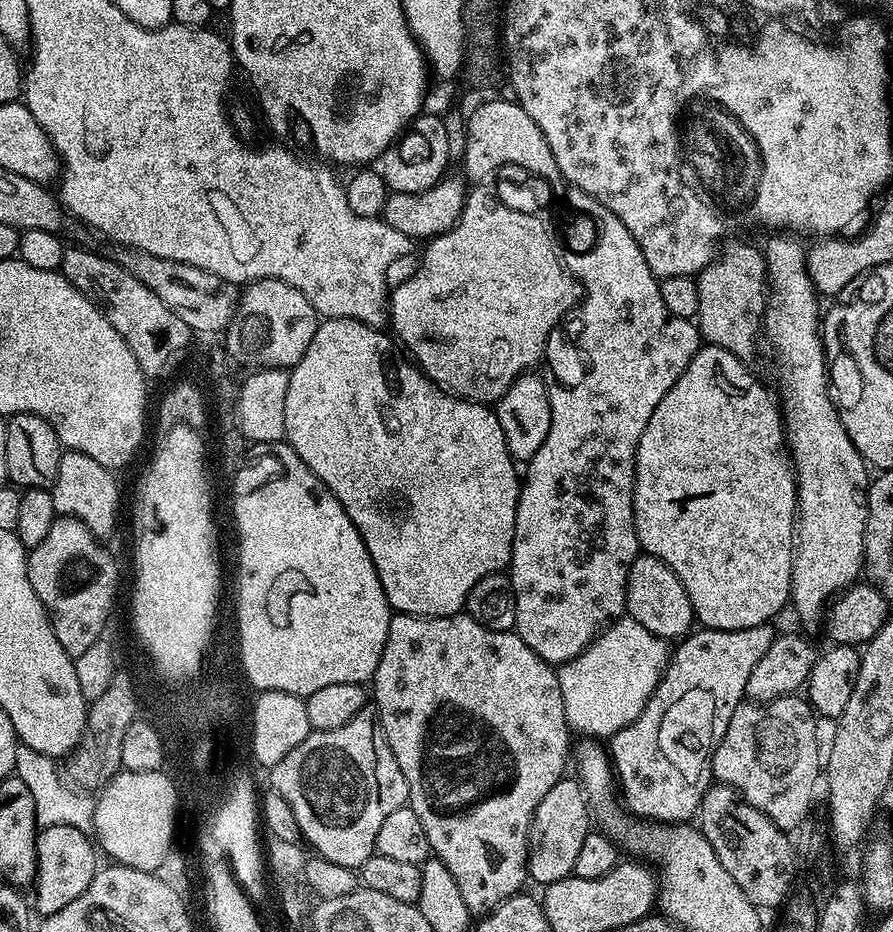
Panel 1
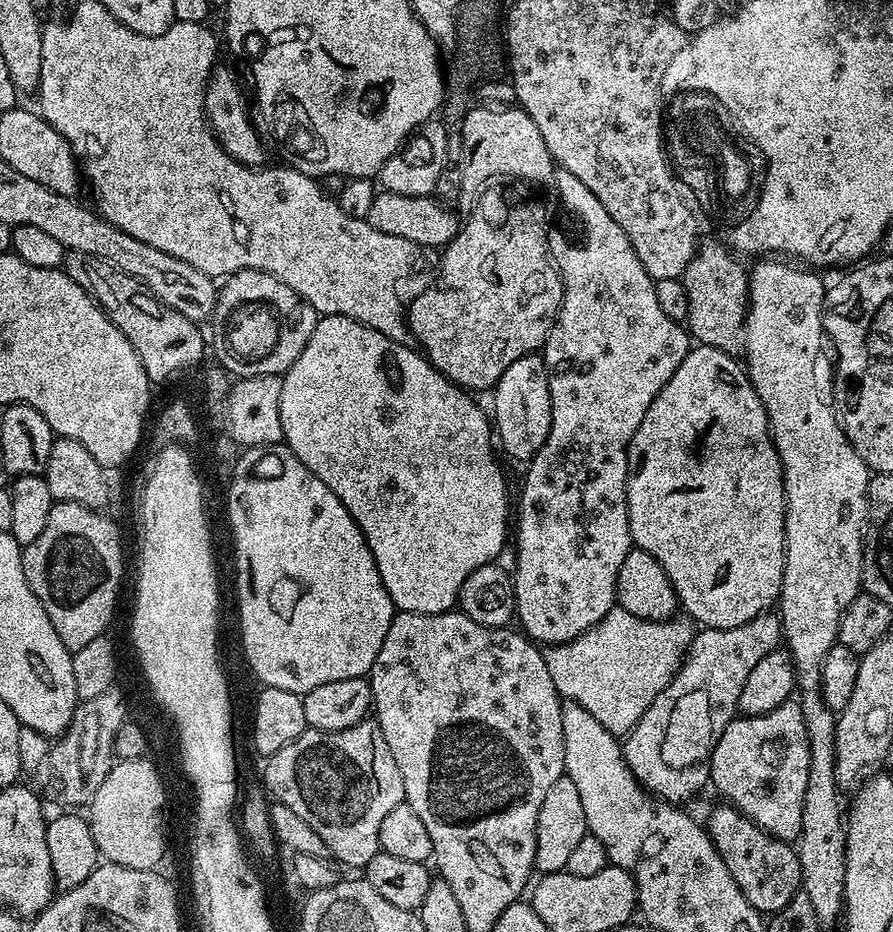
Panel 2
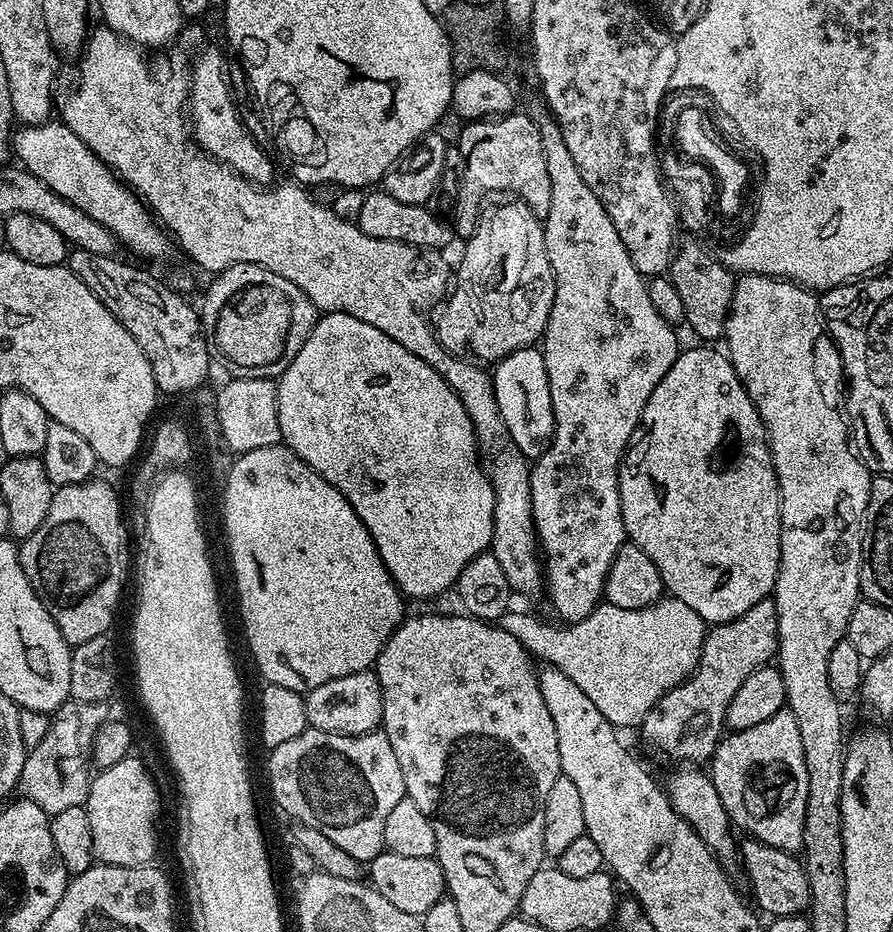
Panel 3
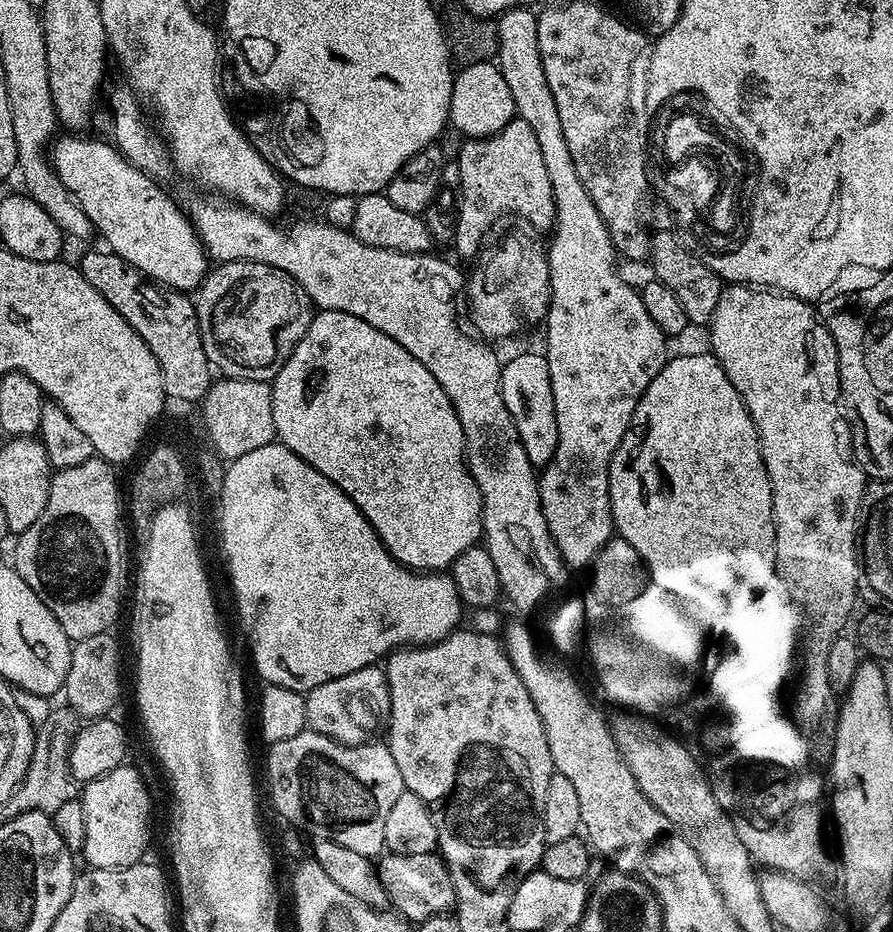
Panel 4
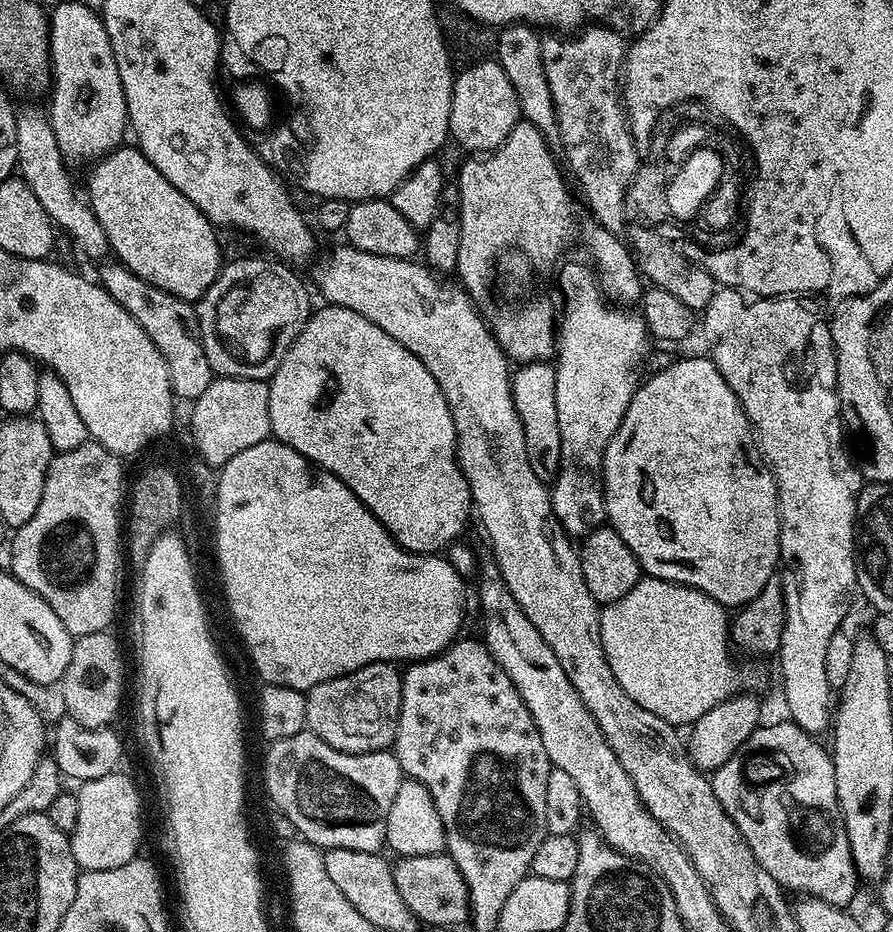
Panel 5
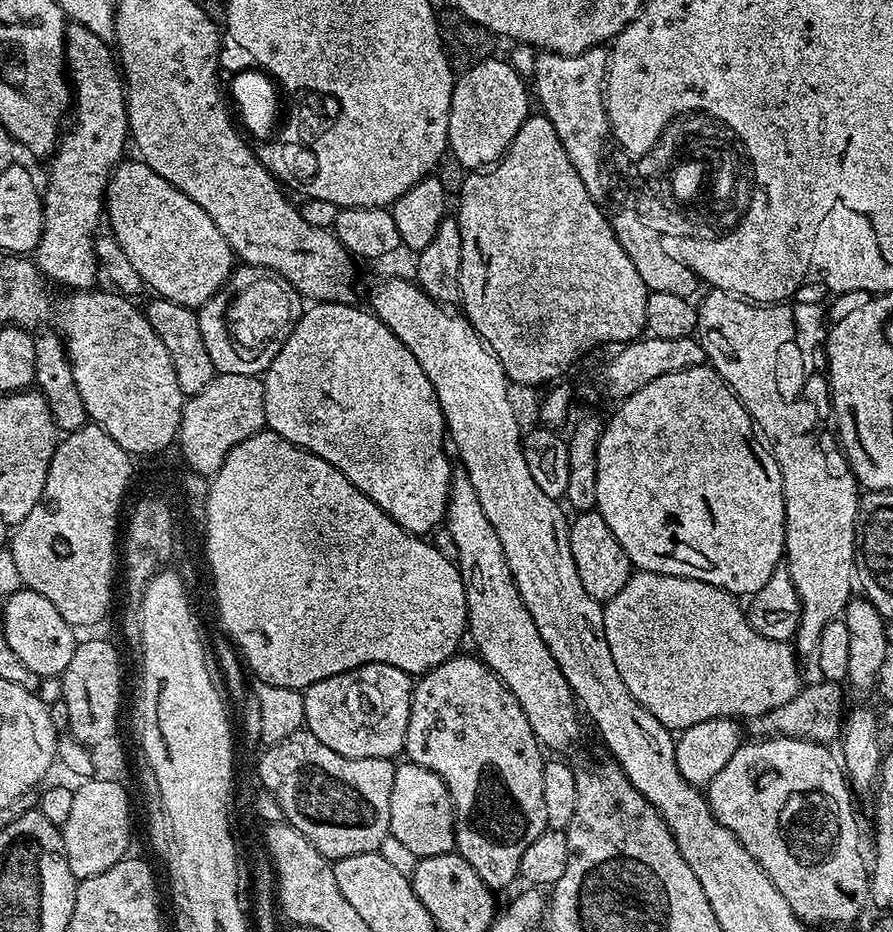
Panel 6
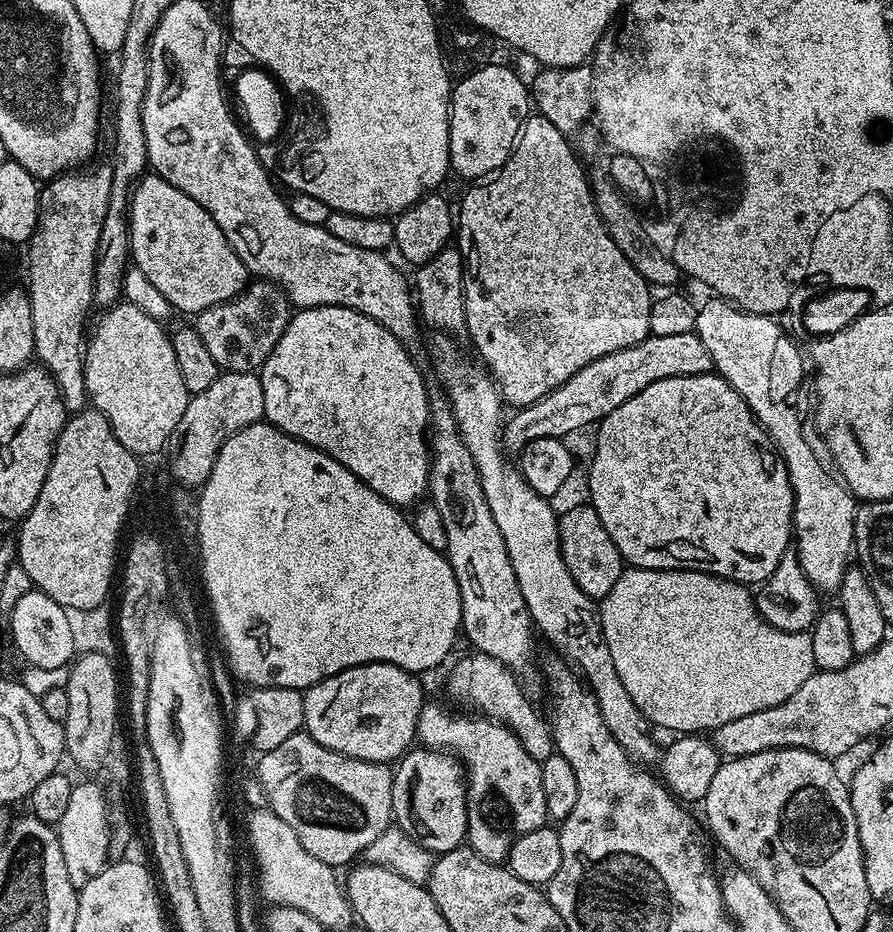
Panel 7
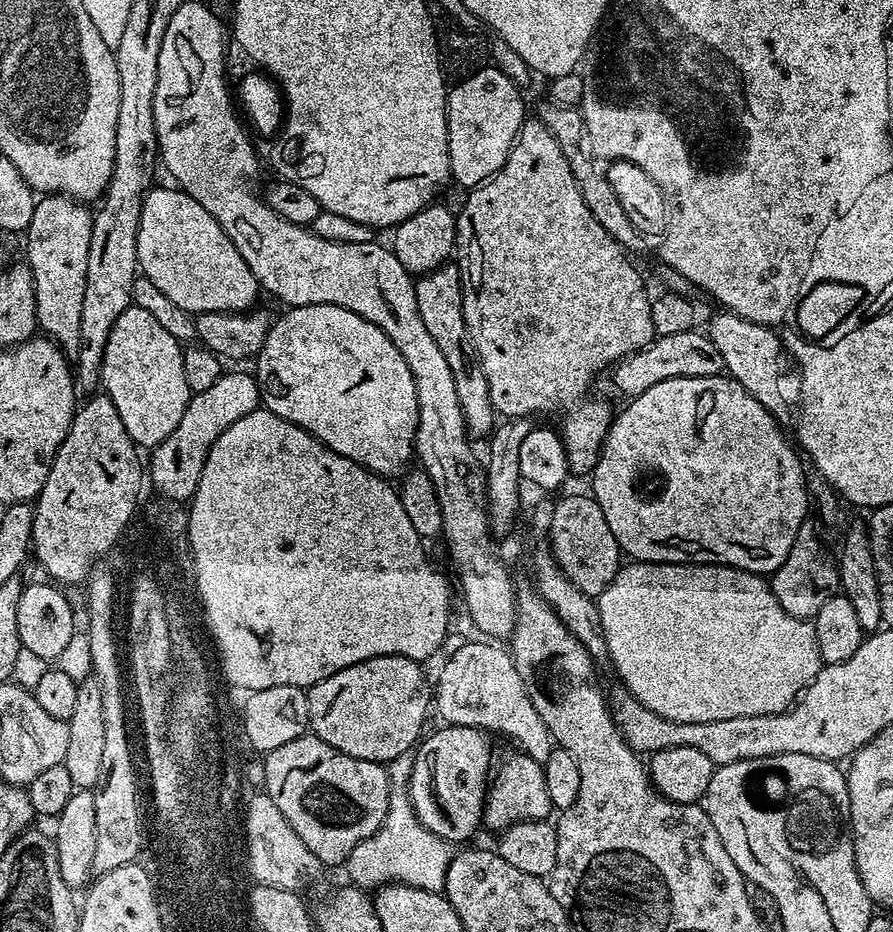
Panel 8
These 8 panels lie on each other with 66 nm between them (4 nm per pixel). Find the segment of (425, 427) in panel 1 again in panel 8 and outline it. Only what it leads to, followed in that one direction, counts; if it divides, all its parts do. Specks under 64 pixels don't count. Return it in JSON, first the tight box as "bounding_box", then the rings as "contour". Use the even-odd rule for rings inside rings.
{"bounding_box":[254,304,418,478],"contour":[[[315,304],[314,306],[289,307],[284,317],[273,319],[272,327],[266,334],[266,342],[262,346],[259,356],[255,357],[254,375],[260,386],[260,398],[263,407],[269,408],[278,418],[286,418],[286,422],[294,422],[302,430],[306,430],[318,442],[322,442],[330,450],[350,458],[358,466],[362,466],[368,472],[385,478],[400,478],[405,475],[408,463],[413,463],[414,449],[416,447],[416,431],[418,430],[418,390],[414,390],[414,378],[410,374],[410,366],[406,366],[406,358],[398,354],[398,346],[374,326],[374,322],[366,322],[358,314],[346,310],[342,306],[330,306],[329,304]]]}

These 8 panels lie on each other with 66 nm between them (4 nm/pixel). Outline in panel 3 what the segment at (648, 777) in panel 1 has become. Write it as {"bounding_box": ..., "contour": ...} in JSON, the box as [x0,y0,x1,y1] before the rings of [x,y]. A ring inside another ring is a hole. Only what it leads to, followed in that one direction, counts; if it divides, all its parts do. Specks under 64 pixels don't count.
{"bounding_box":[642,599,778,762],"contour":[[[775,599],[759,600],[746,614],[742,614],[737,620],[731,620],[729,624],[717,624],[705,635],[704,645],[700,651],[700,663],[696,671],[681,682],[676,688],[672,688],[660,699],[646,714],[642,725],[644,736],[660,752],[665,752],[676,762],[700,762],[696,760],[711,761],[716,745],[722,739],[722,733],[726,728],[726,710],[738,694],[738,686],[750,678],[752,672],[758,671],[769,663],[768,660],[778,652],[778,618],[776,617]]]}

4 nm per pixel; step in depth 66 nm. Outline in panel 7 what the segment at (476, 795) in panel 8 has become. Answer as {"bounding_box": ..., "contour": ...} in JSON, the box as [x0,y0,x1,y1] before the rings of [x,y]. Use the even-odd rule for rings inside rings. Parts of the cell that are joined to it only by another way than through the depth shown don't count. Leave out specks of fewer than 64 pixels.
{"bounding_box":[392,747,468,854],"contour":[[[413,747],[404,753],[392,773],[392,814],[395,827],[411,833],[412,812],[428,833],[419,837],[427,852],[443,854],[461,847],[468,835],[466,772],[455,756],[443,751]]]}

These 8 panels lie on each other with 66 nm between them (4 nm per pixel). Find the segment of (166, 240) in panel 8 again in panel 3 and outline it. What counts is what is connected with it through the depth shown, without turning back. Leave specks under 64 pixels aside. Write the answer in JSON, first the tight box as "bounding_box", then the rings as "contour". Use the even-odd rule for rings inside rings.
{"bounding_box":[10,122,170,260],"contour":[[[47,122],[38,125],[17,127],[10,145],[18,159],[19,167],[34,174],[50,190],[62,198],[72,201],[94,222],[102,222],[116,235],[117,241],[140,256],[149,256],[156,260],[170,248],[170,237],[154,219],[149,207],[103,162],[94,154],[70,126],[63,122]],[[56,123],[56,124],[54,124]]]}

